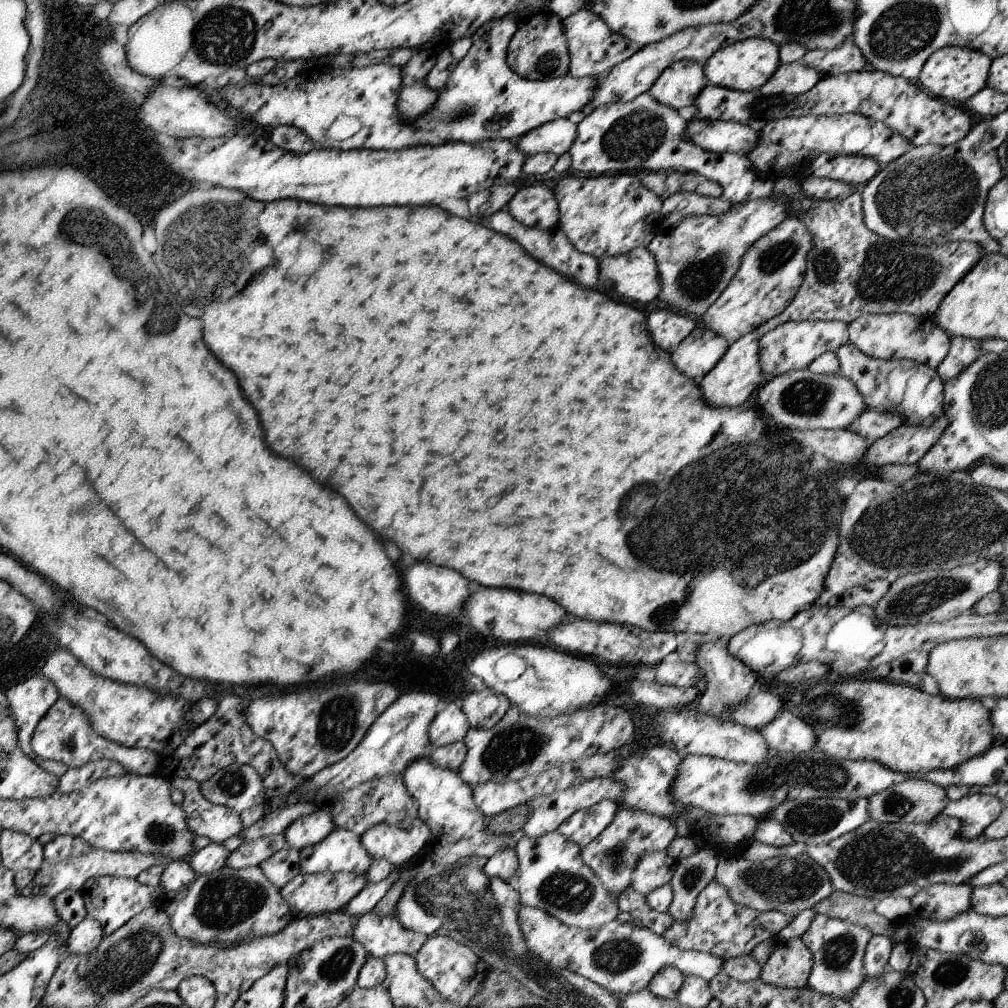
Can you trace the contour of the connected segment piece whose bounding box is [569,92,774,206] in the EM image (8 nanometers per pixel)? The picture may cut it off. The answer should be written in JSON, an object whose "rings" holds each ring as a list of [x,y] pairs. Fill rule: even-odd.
{"rings":[[[642,93],[634,100],[622,103],[610,103],[596,107],[577,124],[577,137],[570,147],[571,170],[588,174],[588,176],[602,176],[608,174],[620,175],[627,172],[644,173],[668,171],[682,171],[698,173],[711,181],[717,182],[724,190],[724,202],[737,205],[748,201],[767,199],[773,196],[772,179],[759,175],[750,164],[746,154],[738,153],[713,153],[692,144],[687,138],[687,121],[680,118],[678,111],[671,106],[658,102],[652,95]]]}

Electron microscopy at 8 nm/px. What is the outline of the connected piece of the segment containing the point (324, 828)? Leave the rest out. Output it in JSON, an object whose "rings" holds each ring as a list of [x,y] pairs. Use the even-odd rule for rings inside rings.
{"rings":[[[322,810],[299,818],[290,824],[283,834],[286,846],[301,851],[307,846],[316,846],[335,829],[334,818]]]}

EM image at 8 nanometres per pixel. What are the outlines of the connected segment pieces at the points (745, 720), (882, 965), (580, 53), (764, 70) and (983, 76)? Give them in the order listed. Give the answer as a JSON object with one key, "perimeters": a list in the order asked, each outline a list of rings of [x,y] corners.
{"perimeters":[[[[757,687],[743,703],[732,707],[727,716],[746,728],[760,731],[762,727],[774,721],[782,710],[784,704],[778,696],[758,690]]],[[[888,933],[873,935],[866,945],[863,958],[866,978],[878,978],[889,968],[889,956],[892,949],[893,943]]],[[[578,9],[563,19],[563,29],[571,60],[568,73],[574,77],[602,75],[640,49],[632,39],[616,34],[597,14],[586,9]]],[[[752,37],[744,39],[723,49],[717,50],[703,65],[704,74],[710,85],[729,88],[737,91],[758,91],[773,72],[782,64],[779,57],[779,46],[765,38]]],[[[944,47],[931,54],[924,63],[917,83],[933,96],[950,103],[964,104],[987,86],[992,61],[986,53],[970,47]]]]}

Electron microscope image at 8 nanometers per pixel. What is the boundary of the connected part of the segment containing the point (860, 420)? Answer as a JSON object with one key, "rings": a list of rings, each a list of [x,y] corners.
{"rings":[[[864,409],[863,413],[845,429],[859,435],[868,443],[873,443],[902,424],[903,419],[898,413],[879,413]]]}

